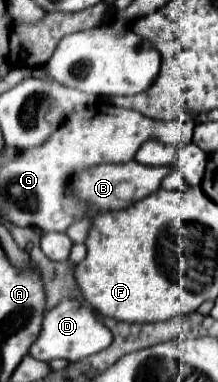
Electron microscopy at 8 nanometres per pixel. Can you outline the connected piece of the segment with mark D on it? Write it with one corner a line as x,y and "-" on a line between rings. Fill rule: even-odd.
62,299
56,307
44,313
42,329
38,339
30,347
30,355
40,361
52,361
52,359
68,359
68,361
80,361
84,357
90,357
102,349
106,349
112,343
112,335
106,329
106,325
94,315
94,311
88,305
82,305
76,299

